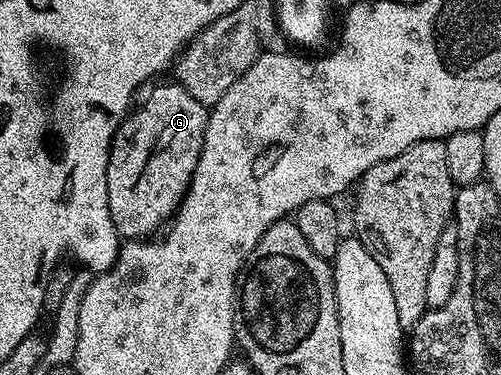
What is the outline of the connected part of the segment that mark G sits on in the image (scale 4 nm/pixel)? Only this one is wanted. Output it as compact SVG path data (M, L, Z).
M170 83L159 85L141 105L138 103L130 111L117 127L113 145L109 147L107 206L111 210L111 222L115 222L115 230L121 238L149 238L162 226L168 225L189 189L193 171L199 162L205 128L209 124L209 112L182 84Z

